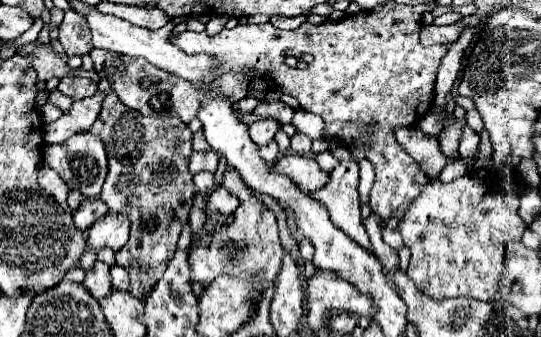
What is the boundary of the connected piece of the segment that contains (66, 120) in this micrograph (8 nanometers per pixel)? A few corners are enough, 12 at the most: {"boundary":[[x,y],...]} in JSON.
{"boundary":[[105,94],[73,102],[69,112],[45,126],[45,142],[61,144],[89,130]]}

